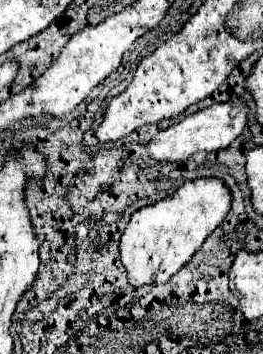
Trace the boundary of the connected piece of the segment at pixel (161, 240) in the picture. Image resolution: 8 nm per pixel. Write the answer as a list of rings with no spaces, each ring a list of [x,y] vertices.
[[[195,178],[195,180],[185,180],[171,196],[137,210],[131,216],[121,238],[121,262],[129,272],[129,284],[135,288],[145,286],[149,282],[165,284],[175,272],[179,272],[191,260],[191,256],[201,248],[205,238],[225,220],[229,208],[231,208],[231,190],[225,186],[223,180]]]

